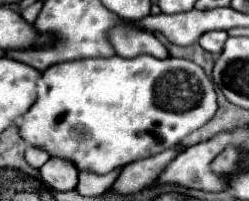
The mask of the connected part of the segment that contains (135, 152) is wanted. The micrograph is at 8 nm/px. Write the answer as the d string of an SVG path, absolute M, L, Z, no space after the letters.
M139 55L125 59L113 57L89 57L51 65L41 73L37 81L37 99L25 111L19 121L19 137L35 149L73 163L79 171L109 173L117 167L125 167L133 161L147 159L165 149L181 143L189 133L203 127L217 109L217 95L211 79L205 71L187 59L155 59L151 55Z

